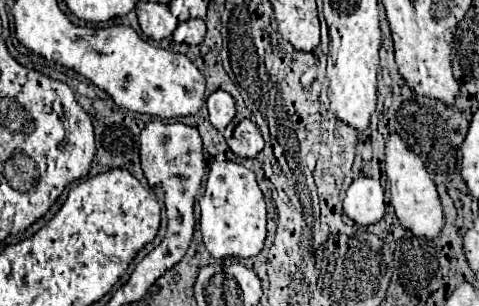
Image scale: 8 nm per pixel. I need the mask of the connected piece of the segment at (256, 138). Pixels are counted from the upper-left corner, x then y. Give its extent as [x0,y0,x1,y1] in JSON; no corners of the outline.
[228,119,264,159]

